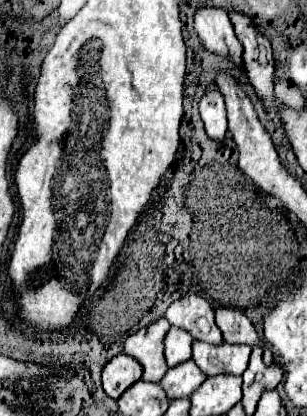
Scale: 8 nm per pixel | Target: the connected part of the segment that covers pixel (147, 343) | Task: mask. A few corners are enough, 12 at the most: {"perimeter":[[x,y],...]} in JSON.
{"perimeter":[[161,317],[129,335],[125,353],[143,365],[143,379],[159,381],[169,369]]}

